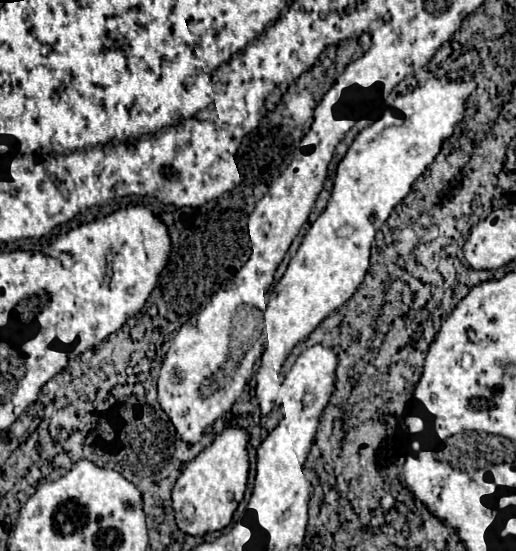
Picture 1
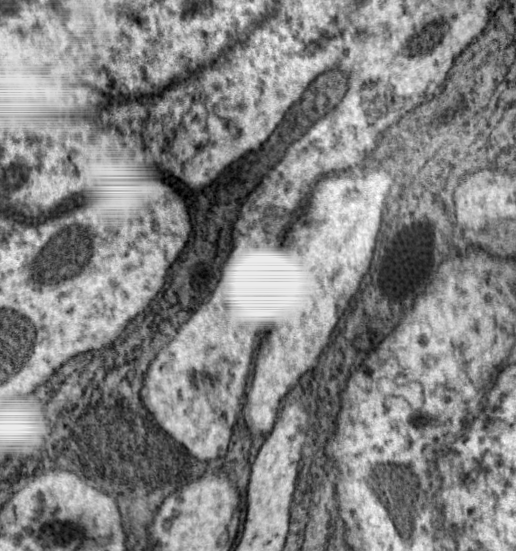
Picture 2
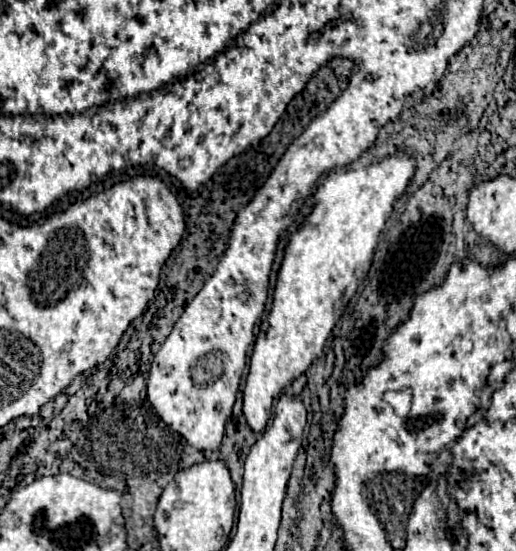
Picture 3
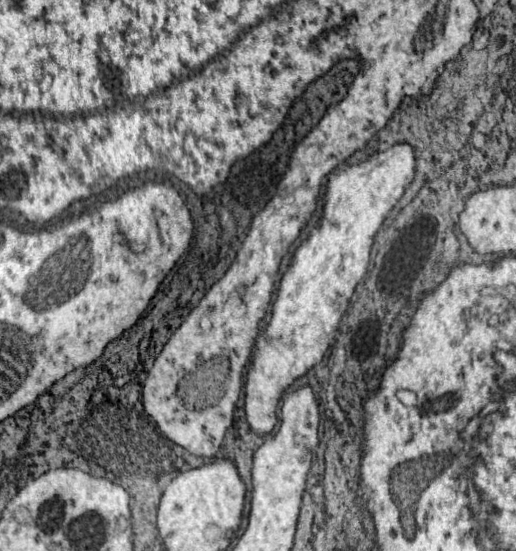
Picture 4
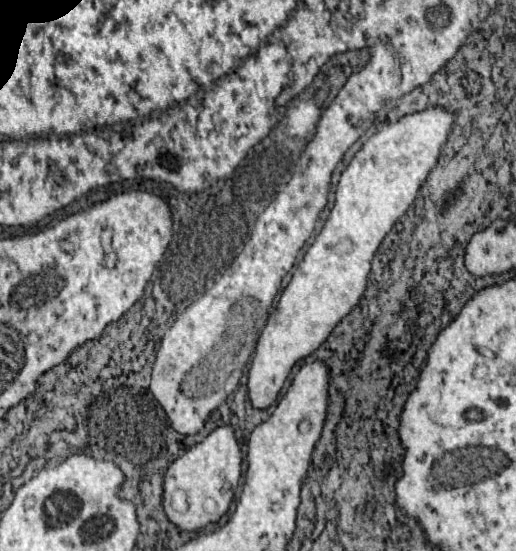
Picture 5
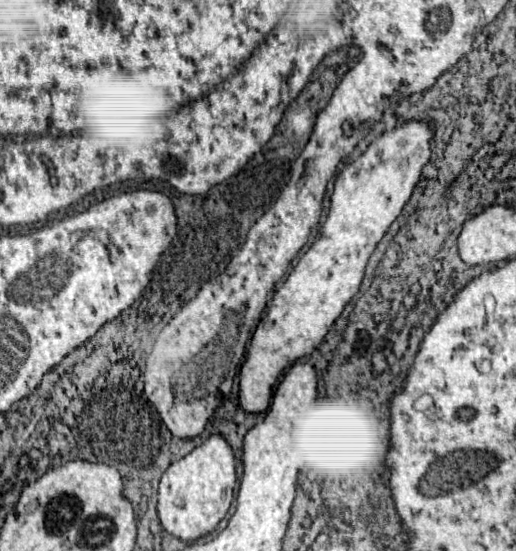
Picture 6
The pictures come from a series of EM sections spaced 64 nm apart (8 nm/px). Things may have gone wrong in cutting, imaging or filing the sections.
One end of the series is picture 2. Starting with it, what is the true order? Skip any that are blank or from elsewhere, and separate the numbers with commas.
2, 3, 4, 6, 5, 1

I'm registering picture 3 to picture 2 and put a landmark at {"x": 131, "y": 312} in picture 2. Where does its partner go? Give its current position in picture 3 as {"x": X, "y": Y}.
{"x": 131, "y": 315}

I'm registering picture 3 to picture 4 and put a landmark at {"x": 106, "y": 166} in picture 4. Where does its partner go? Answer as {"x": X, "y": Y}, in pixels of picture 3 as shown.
{"x": 92, "y": 164}

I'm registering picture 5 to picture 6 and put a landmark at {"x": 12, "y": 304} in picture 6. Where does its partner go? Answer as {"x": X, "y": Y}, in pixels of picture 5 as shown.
{"x": 16, "y": 308}

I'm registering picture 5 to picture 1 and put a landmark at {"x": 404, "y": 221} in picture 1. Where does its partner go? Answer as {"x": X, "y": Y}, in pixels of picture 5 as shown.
{"x": 408, "y": 234}

